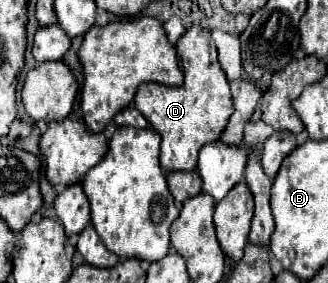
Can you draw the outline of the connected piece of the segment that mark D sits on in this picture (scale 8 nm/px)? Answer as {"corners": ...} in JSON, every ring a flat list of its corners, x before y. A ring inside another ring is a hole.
{"corners":[[190,26,176,44,178,58,184,70,184,84,178,88,162,84,142,84,136,92,134,106,150,122,150,126,162,136,160,166,168,170,168,188,176,202,184,202,202,192,202,178,196,172,198,152,206,142,214,142,224,132,228,118,234,112,230,84,218,62,216,46,202,26],[192,170,192,172,174,172]]}

